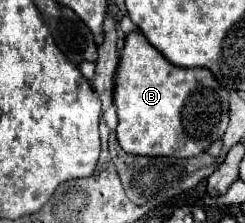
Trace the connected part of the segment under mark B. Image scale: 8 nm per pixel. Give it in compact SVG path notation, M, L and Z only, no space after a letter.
M132 31L126 35L124 39L124 47L122 47L122 53L120 53L120 61L118 61L118 67L116 67L116 73L114 73L114 105L116 105L116 113L118 113L118 127L116 127L116 139L120 143L120 147L126 151L126 153L132 153L132 155L148 155L148 157L182 157L182 159L188 159L188 157L196 157L200 153L206 151L206 147L214 141L218 141L226 127L228 127L228 91L222 89L222 85L214 79L214 75L206 69L182 69L182 67L176 67L172 65L168 59L162 57L160 51L156 51L148 41L146 37L140 33L140 31Z

